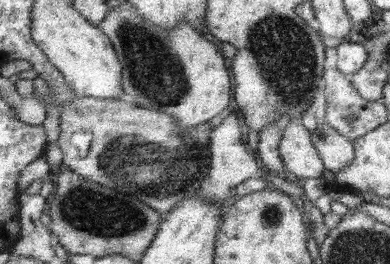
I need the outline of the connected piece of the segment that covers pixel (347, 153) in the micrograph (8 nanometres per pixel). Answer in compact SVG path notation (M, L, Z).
M329 123L319 125L312 135L314 147L322 156L327 170L337 174L355 162L356 147L353 141L336 131Z

